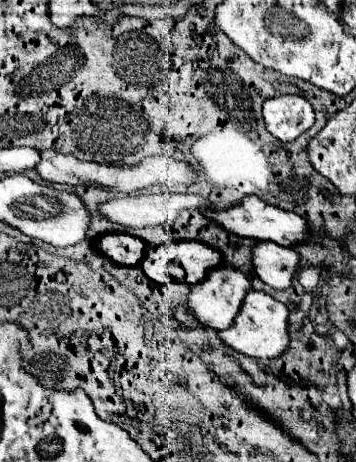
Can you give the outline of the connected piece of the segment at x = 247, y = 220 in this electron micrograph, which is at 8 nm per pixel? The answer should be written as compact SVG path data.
M246 195L242 197L242 201L230 209L210 209L210 207L200 207L198 211L204 213L204 217L212 223L216 223L218 227L222 227L224 231L232 233L232 235L240 235L244 239L254 239L254 241L274 241L278 245L284 245L284 247L292 247L294 243L300 243L300 241L306 241L308 239L308 229L306 229L306 221L296 215L296 213L288 213L280 207L274 207L274 205L268 205L264 201L260 201L256 195Z

